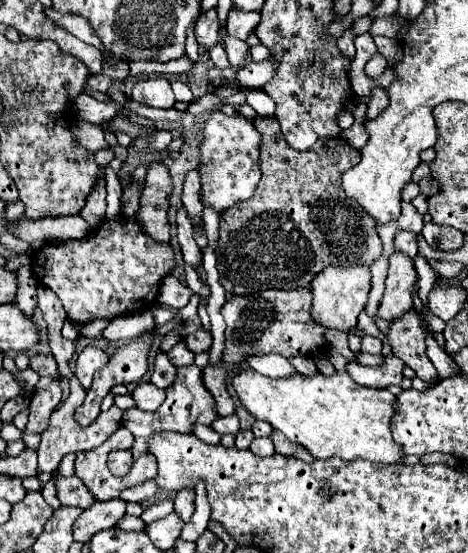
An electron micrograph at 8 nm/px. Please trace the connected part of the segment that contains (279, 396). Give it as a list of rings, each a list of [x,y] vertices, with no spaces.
[[[331,352],[327,358],[337,368],[335,376],[295,374],[291,378],[267,378],[245,368],[233,376],[233,386],[251,416],[269,422],[291,442],[307,448],[317,460],[339,456],[345,462],[363,458],[381,466],[399,464],[405,452],[401,444],[391,438],[395,396],[389,390],[373,390],[353,382],[343,370],[347,360],[341,354]]]

